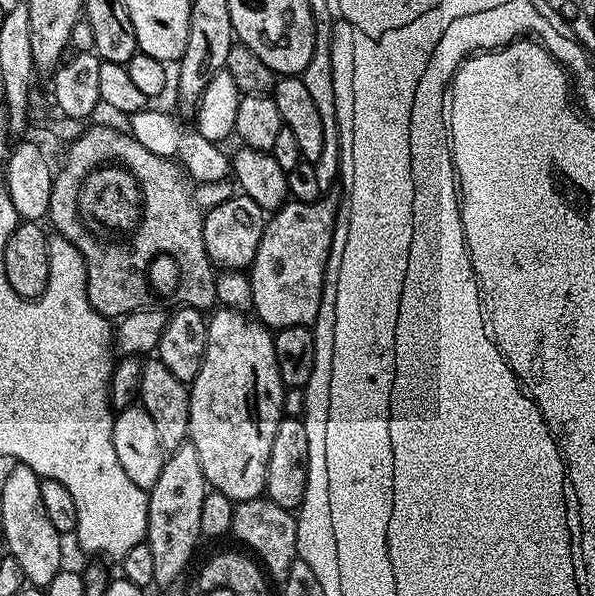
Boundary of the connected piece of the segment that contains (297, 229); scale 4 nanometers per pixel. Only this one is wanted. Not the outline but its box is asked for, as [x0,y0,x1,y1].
[247,192,338,331]

